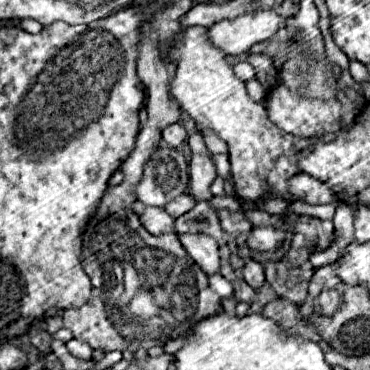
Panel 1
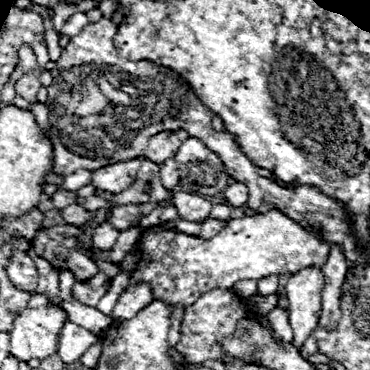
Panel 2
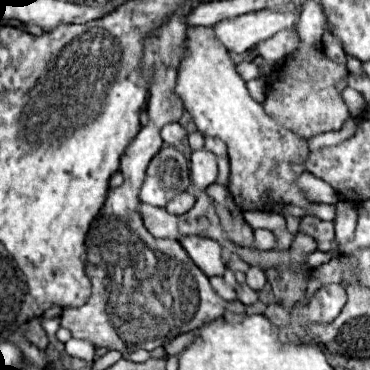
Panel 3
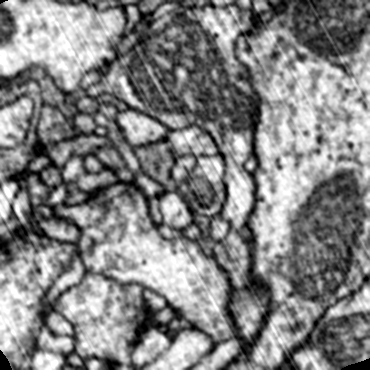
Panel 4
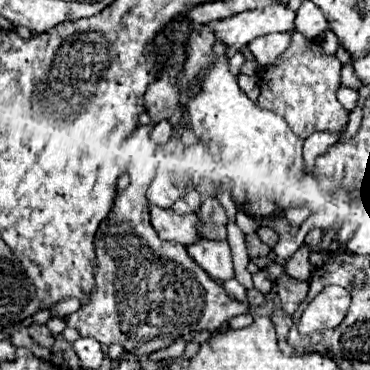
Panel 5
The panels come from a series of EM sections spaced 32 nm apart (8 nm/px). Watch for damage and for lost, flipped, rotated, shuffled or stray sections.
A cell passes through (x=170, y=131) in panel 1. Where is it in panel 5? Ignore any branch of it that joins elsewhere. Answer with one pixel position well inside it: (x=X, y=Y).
(x=162, y=133)

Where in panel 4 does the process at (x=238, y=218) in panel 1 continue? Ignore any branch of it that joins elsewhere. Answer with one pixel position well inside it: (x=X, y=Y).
(x=111, y=159)

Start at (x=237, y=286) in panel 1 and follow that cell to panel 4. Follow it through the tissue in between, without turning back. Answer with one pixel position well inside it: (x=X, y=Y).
(x=87, y=104)

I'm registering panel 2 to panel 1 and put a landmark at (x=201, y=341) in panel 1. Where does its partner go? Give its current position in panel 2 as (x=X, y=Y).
(x=35, y=140)

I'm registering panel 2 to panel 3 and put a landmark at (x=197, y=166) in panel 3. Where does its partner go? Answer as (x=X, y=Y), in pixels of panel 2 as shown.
(x=198, y=203)

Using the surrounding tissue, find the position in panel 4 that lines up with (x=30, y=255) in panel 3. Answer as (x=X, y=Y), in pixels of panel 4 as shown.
(x=304, y=63)

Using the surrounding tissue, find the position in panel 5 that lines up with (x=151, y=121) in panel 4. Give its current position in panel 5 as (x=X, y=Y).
(x=200, y=259)

